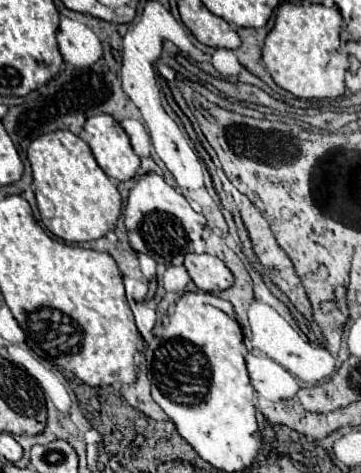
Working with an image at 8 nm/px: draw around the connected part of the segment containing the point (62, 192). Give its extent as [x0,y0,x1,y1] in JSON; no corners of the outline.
[27,131,122,243]

